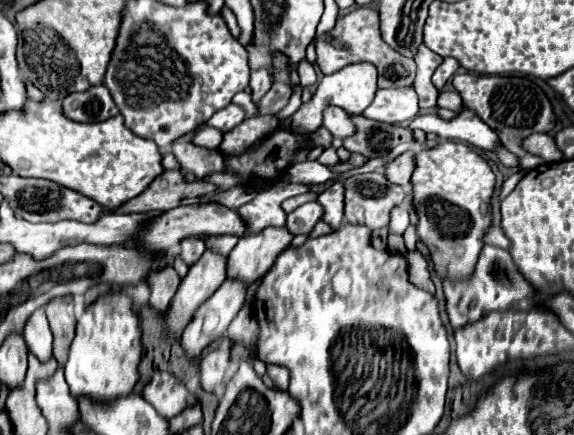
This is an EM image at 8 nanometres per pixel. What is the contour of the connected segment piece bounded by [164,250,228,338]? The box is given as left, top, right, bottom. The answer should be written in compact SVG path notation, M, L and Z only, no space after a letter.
M206 250L202 258L188 270L170 310L164 314L166 328L172 336L180 338L188 318L192 318L192 312L196 312L196 308L208 300L206 296L216 292L216 288L226 280L226 268L226 256Z

